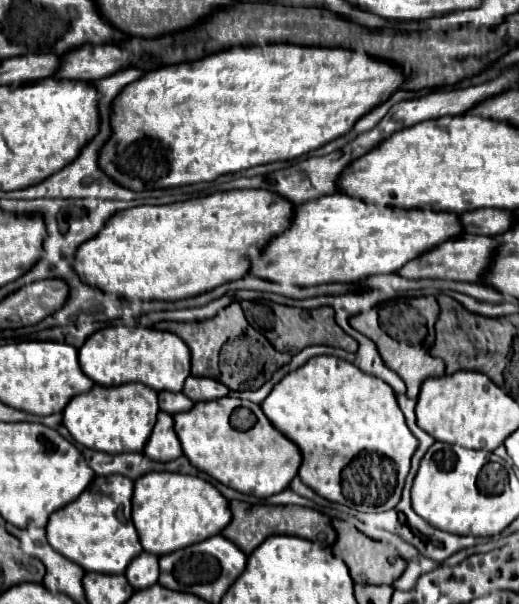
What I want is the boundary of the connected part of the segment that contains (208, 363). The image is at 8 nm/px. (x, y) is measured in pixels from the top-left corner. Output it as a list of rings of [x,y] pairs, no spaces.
[[[234,300],[214,318],[202,322],[156,322],[154,328],[178,334],[192,352],[192,374],[216,378],[230,390],[256,390],[272,378],[272,374],[290,362],[290,354],[278,352],[262,334],[258,334],[242,314]]]

